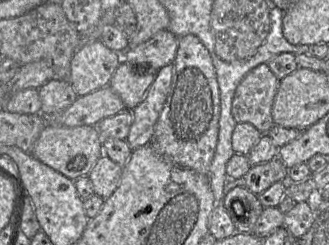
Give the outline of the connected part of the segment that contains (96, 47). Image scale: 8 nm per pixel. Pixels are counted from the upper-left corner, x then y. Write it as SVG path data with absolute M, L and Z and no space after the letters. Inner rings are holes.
M100 39L84 41L70 65L69 82L77 96L109 86L121 61L122 54L106 47Z

